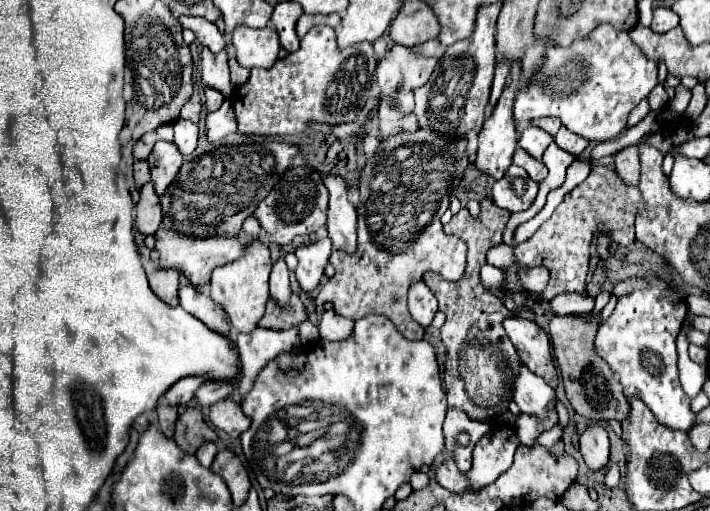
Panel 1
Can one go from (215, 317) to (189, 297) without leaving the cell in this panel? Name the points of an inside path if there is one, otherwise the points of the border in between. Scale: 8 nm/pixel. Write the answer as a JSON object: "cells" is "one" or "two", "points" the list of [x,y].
{"cells":"one","points":[[200,305]]}

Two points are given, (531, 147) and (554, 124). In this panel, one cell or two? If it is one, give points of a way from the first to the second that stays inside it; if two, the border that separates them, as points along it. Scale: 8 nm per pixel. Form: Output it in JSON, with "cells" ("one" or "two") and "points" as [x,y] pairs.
{"cells":"two","points":[[529,124],[539,127],[540,129],[543,129],[547,134],[554,136]]}

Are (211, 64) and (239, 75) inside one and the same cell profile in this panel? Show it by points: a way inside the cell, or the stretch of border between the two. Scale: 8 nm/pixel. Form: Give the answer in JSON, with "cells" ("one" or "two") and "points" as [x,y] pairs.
{"cells":"two","points":[[227,48],[227,60],[230,72],[230,81],[233,85],[233,88]]}

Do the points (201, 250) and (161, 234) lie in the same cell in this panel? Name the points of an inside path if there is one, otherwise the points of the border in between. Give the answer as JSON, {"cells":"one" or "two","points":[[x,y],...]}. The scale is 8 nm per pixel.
{"cells":"one","points":[[180,245]]}

